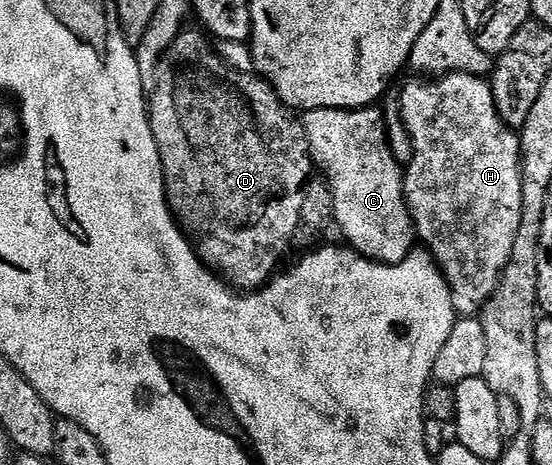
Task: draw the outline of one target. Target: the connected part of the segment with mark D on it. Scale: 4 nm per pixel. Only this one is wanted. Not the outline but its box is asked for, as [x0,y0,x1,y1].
[147,35,315,293]

